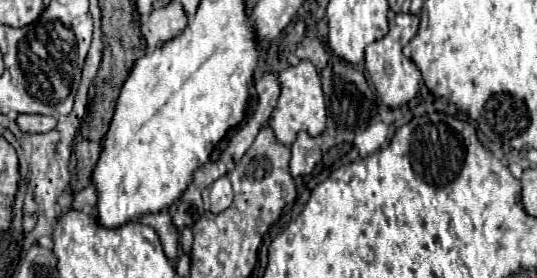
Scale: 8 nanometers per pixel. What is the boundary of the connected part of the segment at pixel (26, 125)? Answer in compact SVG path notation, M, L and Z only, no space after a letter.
M21 113L17 117L17 125L19 125L21 131L27 131L27 133L45 133L45 131L51 131L57 125L57 119L49 117L49 115Z

